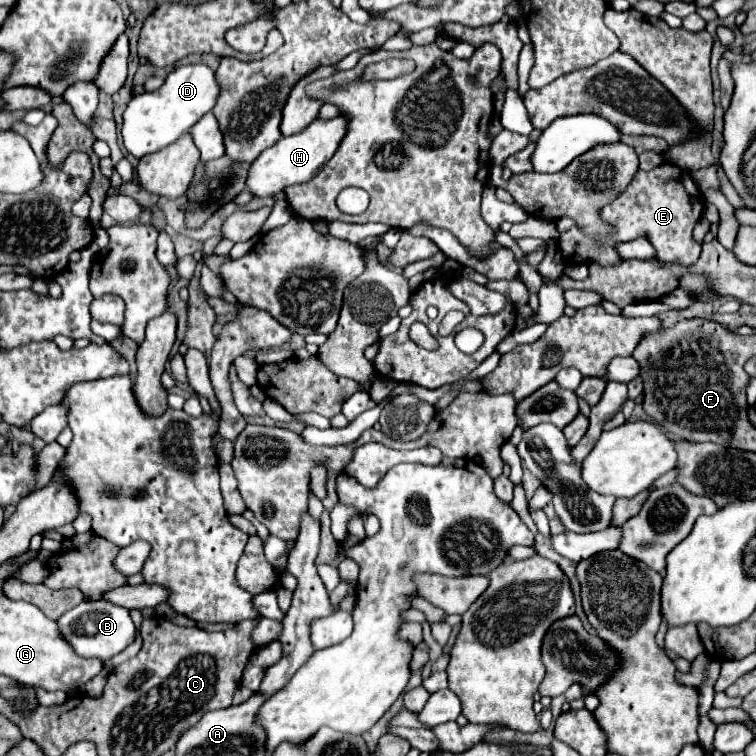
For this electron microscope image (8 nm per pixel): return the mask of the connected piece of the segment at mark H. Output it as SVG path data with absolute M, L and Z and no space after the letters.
M337 116L333 120L315 120L299 134L281 138L277 144L263 150L253 160L253 164L249 168L249 176L247 176L249 192L257 198L265 198L265 196L275 196L275 194L283 192L291 184L311 180L319 172L319 168L323 164L327 164L329 158L333 156L333 152L337 150L341 134L345 134L345 118Z

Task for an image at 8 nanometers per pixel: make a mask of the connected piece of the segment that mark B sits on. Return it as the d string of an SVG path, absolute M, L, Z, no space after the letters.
M85 600L79 606L71 608L69 612L65 612L59 620L57 626L61 628L61 636L67 644L71 644L71 648L83 656L83 658L99 658L101 662L113 658L115 654L119 654L121 650L125 650L133 638L135 638L135 626L131 622L129 610L109 604L105 600Z

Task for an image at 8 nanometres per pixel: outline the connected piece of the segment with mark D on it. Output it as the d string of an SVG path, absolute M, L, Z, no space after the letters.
M189 64L179 66L169 72L165 84L155 92L143 92L133 96L123 112L123 146L135 158L143 158L147 154L159 152L165 146L179 140L183 134L191 130L191 126L203 118L211 108L213 100L217 100L217 80L215 72L205 64Z

